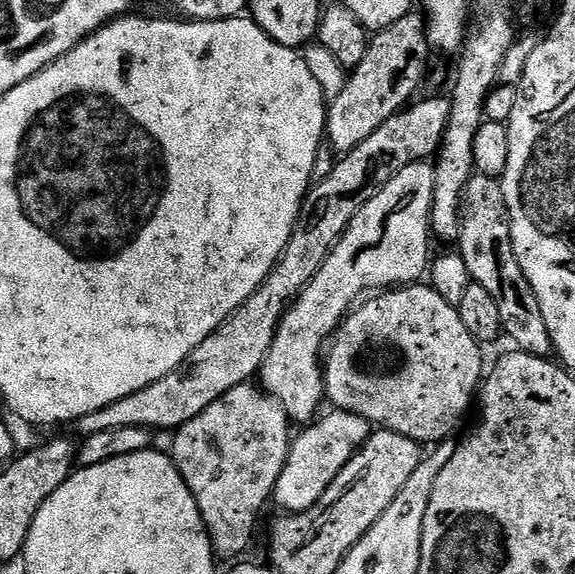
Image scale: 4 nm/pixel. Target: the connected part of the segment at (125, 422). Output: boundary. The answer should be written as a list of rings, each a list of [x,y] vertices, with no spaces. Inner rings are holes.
[[[447,96],[419,101],[395,113],[366,140],[359,141],[337,160],[326,179],[315,182],[309,188],[294,231],[278,263],[254,295],[242,303],[242,307],[233,311],[170,375],[134,391],[134,395],[126,395],[126,399],[118,399],[118,403],[110,403],[80,418],[78,428],[81,434],[98,435],[98,431],[114,431],[114,427],[175,431],[190,423],[194,415],[202,415],[202,411],[206,411],[210,403],[222,399],[226,391],[249,384],[259,374],[284,312],[310,283],[310,279],[318,275],[329,251],[348,229],[357,211],[380,188],[390,183],[392,176],[402,171],[402,167],[415,161],[428,161],[439,150],[450,119],[452,102]]]

